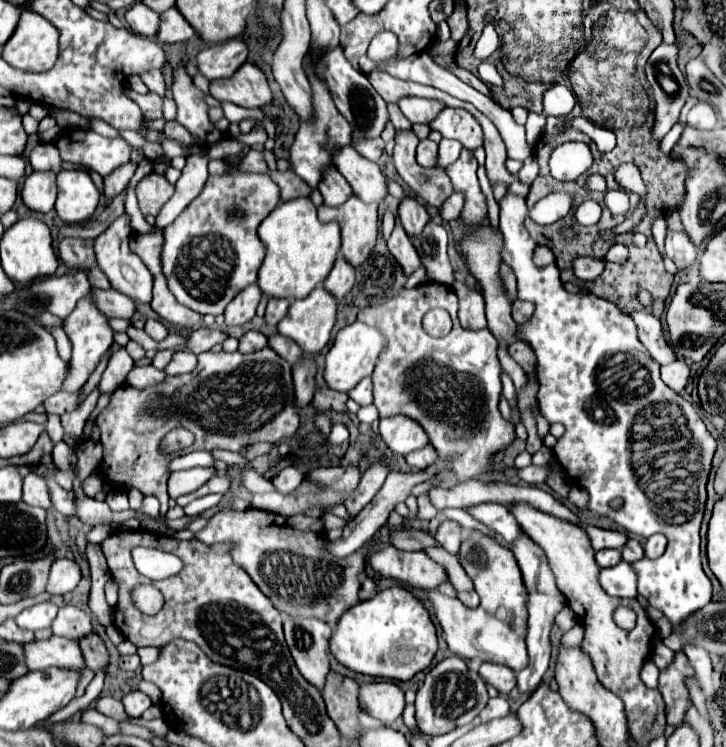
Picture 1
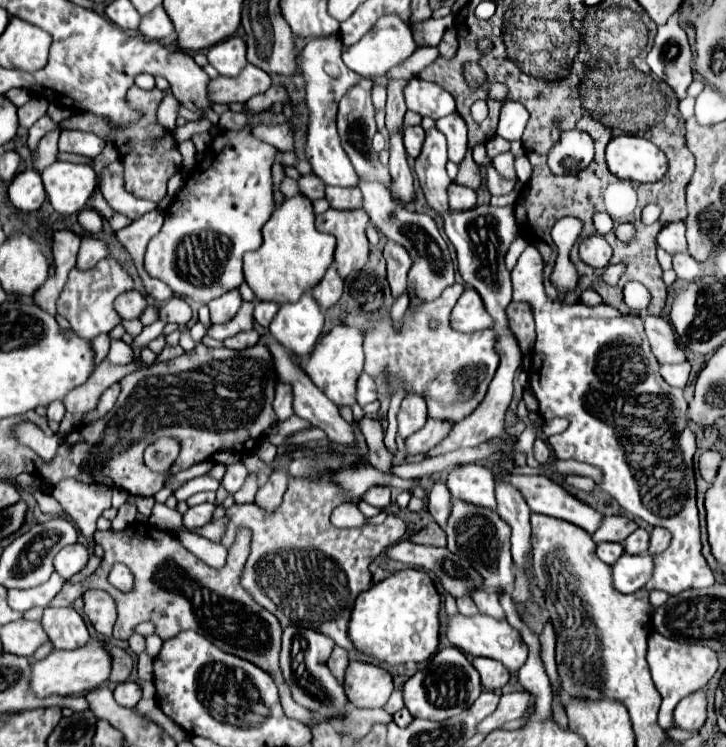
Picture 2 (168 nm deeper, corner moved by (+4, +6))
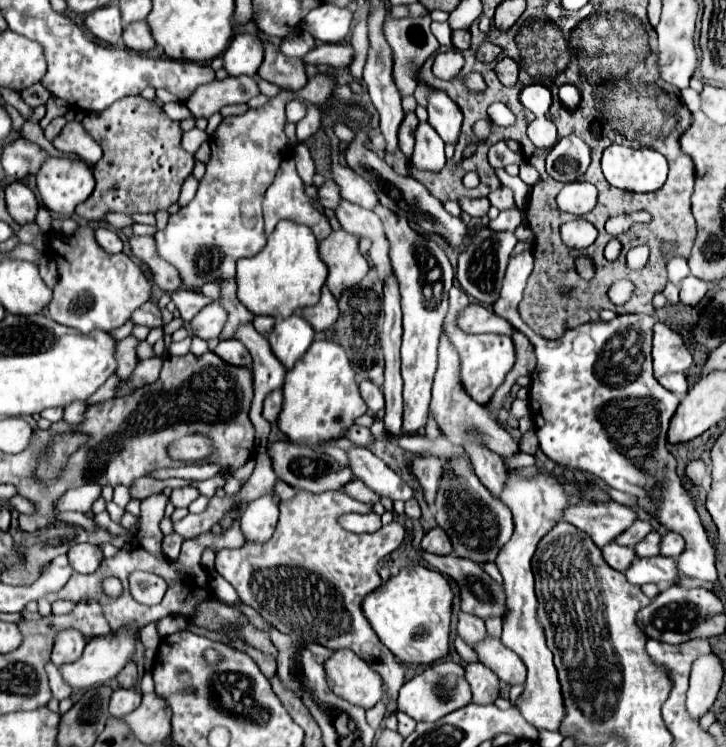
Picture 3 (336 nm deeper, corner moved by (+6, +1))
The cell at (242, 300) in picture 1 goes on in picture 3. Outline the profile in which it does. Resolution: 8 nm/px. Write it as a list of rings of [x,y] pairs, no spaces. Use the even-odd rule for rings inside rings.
[[[211,302],[195,316],[195,320],[191,320],[191,328],[193,328],[195,336],[209,340],[209,338],[219,336],[225,322],[227,322],[227,310],[223,308],[223,304]]]

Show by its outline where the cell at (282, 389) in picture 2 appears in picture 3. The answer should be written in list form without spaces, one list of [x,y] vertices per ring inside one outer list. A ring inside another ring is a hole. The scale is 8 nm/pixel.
[[[275,390],[275,392],[267,394],[267,400],[263,404],[263,418],[269,420],[271,424],[275,424],[281,410],[283,410],[283,390]]]

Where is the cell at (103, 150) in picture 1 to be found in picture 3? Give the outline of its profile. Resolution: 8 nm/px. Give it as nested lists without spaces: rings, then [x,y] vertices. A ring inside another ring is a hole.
[[[67,122],[61,134],[53,140],[53,146],[61,152],[73,152],[87,162],[97,162],[101,158],[99,144],[87,136],[79,122]]]

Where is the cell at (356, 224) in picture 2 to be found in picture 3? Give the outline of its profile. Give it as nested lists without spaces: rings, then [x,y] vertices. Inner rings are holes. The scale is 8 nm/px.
[[[333,230],[323,238],[319,242],[319,254],[329,268],[327,286],[335,298],[339,298],[345,288],[359,284],[369,272],[367,258],[359,252],[359,236],[347,230]]]

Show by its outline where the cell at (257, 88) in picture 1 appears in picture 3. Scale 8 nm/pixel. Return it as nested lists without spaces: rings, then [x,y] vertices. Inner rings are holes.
[[[229,76],[225,80],[213,80],[199,86],[185,106],[193,112],[195,118],[209,118],[223,106],[245,104],[257,94],[261,94],[257,76]]]

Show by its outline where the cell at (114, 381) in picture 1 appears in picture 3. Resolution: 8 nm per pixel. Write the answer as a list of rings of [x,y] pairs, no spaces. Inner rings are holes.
[[[127,336],[125,340],[119,340],[117,346],[115,346],[115,362],[117,362],[117,370],[115,374],[119,378],[127,378],[131,376],[131,372],[135,370],[137,366],[137,354],[135,354],[135,346],[137,346],[137,340],[133,336]]]

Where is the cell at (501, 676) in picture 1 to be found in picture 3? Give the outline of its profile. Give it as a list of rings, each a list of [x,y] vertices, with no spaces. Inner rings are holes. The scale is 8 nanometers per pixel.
[[[481,662],[467,664],[465,666],[465,678],[471,686],[475,704],[493,704],[495,698],[499,696],[499,678],[497,678],[497,674],[491,668],[483,666]]]

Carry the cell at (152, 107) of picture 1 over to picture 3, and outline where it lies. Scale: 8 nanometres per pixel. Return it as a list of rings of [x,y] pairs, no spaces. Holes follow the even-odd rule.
[[[125,96],[111,104],[103,112],[91,112],[83,118],[83,128],[87,128],[87,134],[103,148],[103,158],[95,164],[93,174],[97,180],[95,192],[89,196],[87,202],[79,204],[75,210],[79,218],[83,220],[101,220],[107,212],[123,212],[123,214],[135,214],[135,212],[151,212],[167,210],[177,198],[181,184],[185,178],[193,172],[193,156],[187,156],[181,148],[181,128],[179,122],[173,122],[165,116],[161,106],[153,100],[145,100],[143,96]]]

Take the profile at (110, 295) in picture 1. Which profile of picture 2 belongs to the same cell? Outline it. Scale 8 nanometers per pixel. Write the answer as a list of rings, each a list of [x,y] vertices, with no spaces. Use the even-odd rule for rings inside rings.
[[[127,291],[123,295],[117,297],[115,301],[115,309],[123,319],[137,319],[141,317],[143,309],[147,307],[145,297],[139,291]]]

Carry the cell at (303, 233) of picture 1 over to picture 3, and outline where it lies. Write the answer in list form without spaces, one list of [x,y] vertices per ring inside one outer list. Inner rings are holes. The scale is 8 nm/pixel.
[[[279,220],[267,236],[267,246],[253,258],[237,262],[237,296],[253,314],[287,318],[297,308],[317,304],[321,286],[327,280],[327,266],[319,256],[317,238],[311,228],[293,220]]]

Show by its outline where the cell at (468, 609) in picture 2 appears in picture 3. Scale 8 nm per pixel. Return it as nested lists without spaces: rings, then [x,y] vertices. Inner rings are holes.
[[[459,612],[459,622],[457,622],[457,632],[467,644],[475,644],[475,640],[483,640],[485,632],[485,622],[479,616]]]

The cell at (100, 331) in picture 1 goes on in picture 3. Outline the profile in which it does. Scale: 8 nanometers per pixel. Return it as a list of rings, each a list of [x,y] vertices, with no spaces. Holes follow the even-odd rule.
[[[81,226],[73,236],[53,236],[49,244],[49,256],[55,258],[59,268],[59,282],[53,290],[49,304],[49,318],[77,328],[83,334],[93,330],[113,330],[123,326],[131,312],[145,304],[151,294],[151,284],[139,270],[139,266],[127,254],[107,254],[93,238],[93,228]]]

